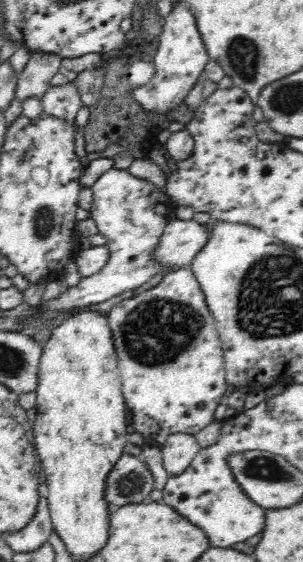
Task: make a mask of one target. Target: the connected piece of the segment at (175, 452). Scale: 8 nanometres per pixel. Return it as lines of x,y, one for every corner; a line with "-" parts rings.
186,432
169,435
167,441
160,447
170,474
184,471
201,450
196,436

